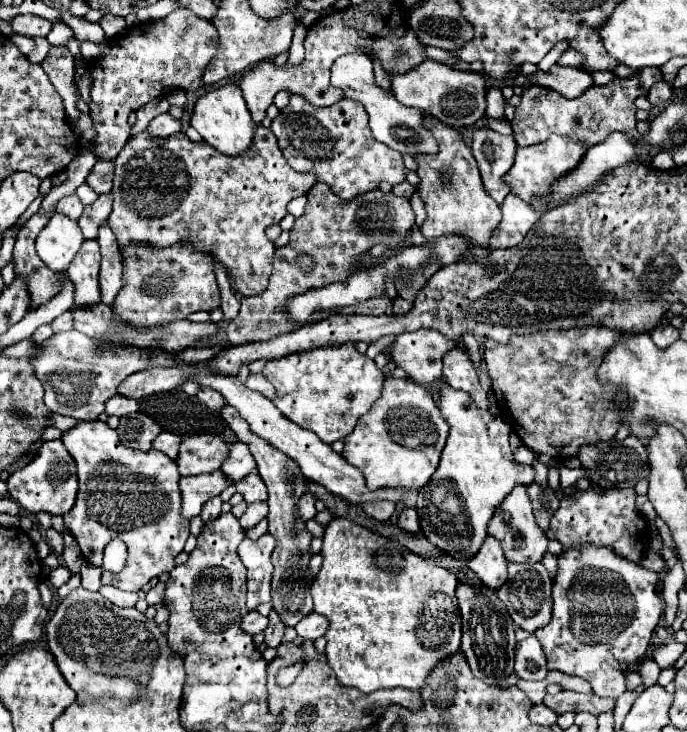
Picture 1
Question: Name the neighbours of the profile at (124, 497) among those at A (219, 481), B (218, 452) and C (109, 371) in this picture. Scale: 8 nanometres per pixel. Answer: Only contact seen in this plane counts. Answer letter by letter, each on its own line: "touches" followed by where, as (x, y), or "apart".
A: touches (181, 500)
B: touches (177, 467)
C: touches (88, 420)

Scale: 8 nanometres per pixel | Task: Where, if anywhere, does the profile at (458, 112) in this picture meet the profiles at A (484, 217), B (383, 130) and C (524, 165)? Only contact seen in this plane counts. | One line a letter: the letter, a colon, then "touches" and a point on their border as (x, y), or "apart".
A: touches (441, 120)
B: touches (405, 104)
C: apart

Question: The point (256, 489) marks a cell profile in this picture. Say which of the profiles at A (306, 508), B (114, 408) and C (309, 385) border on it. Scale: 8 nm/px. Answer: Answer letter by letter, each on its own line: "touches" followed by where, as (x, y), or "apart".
A: apart
B: apart
C: apart

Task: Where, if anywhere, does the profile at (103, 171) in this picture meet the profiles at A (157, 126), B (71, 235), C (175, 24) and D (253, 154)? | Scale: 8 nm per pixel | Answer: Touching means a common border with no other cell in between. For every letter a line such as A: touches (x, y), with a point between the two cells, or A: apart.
A: apart
B: apart
C: touches (106, 159)
D: touches (112, 176)

